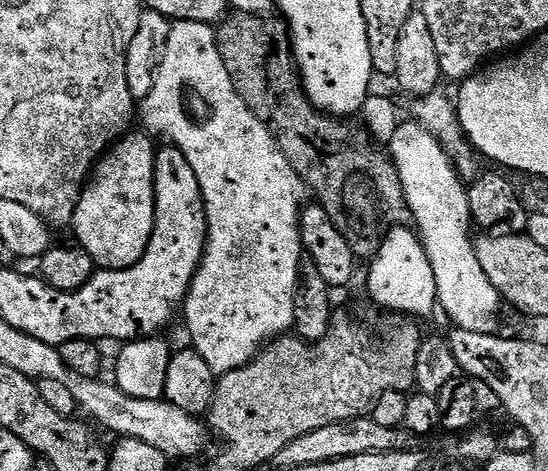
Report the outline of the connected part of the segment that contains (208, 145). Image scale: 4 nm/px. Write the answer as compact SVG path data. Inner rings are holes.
M183 19L172 24L156 68L156 83L148 97L140 100L139 121L140 124L142 121L142 128L148 134L167 137L172 146L179 148L199 179L209 212L209 241L189 297L183 304L183 319L185 315L189 322L192 350L197 351L207 365L211 365L213 372L222 376L228 371L248 366L258 358L266 344L294 330L297 322L297 289L303 270L299 226L303 212L301 202L307 196L307 188L295 169L291 169L289 158L273 140L273 132L265 128L251 109L247 109L243 97L239 96L214 35L214 28L208 23ZM190 85L213 107L215 115L207 123L195 122L186 105L186 91Z

